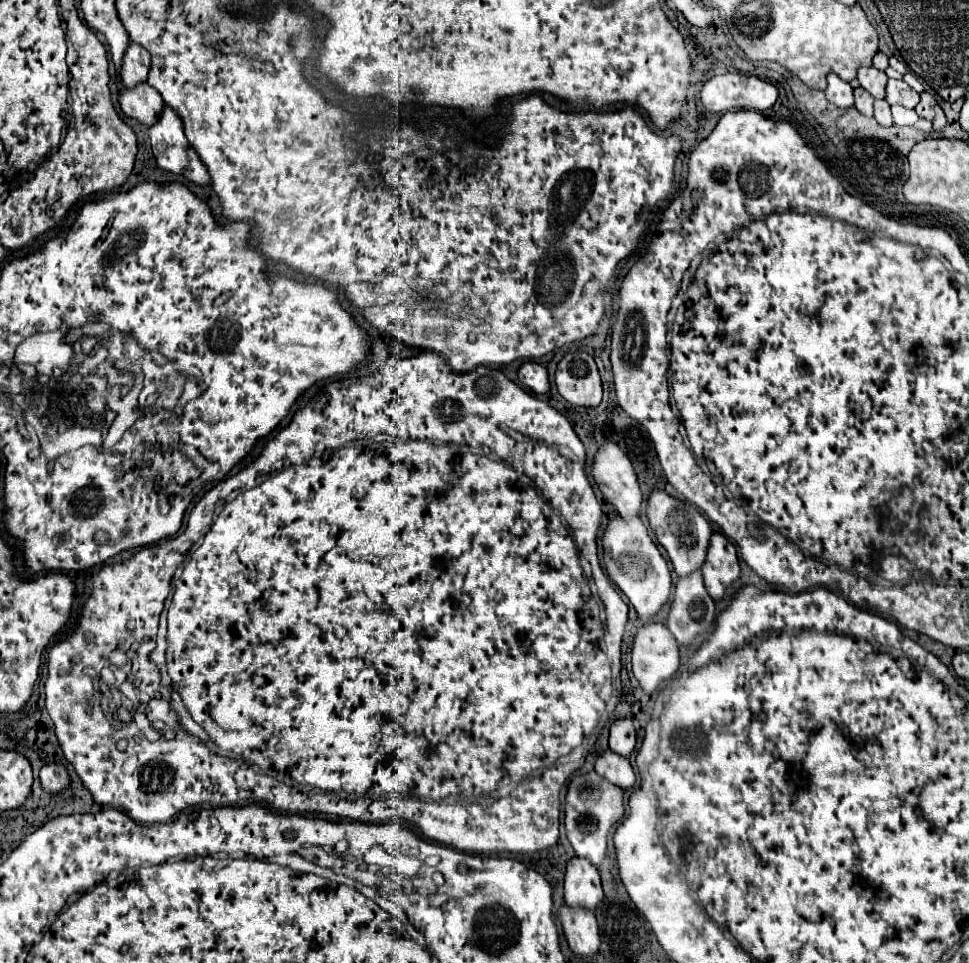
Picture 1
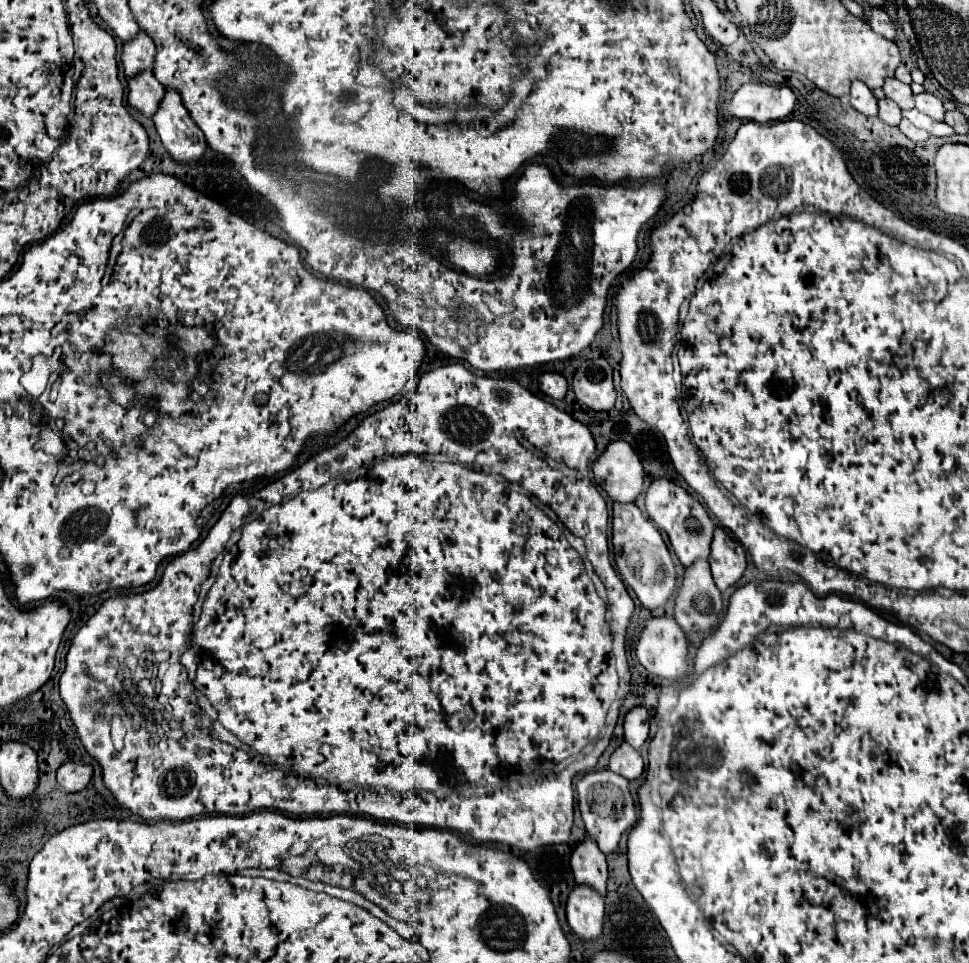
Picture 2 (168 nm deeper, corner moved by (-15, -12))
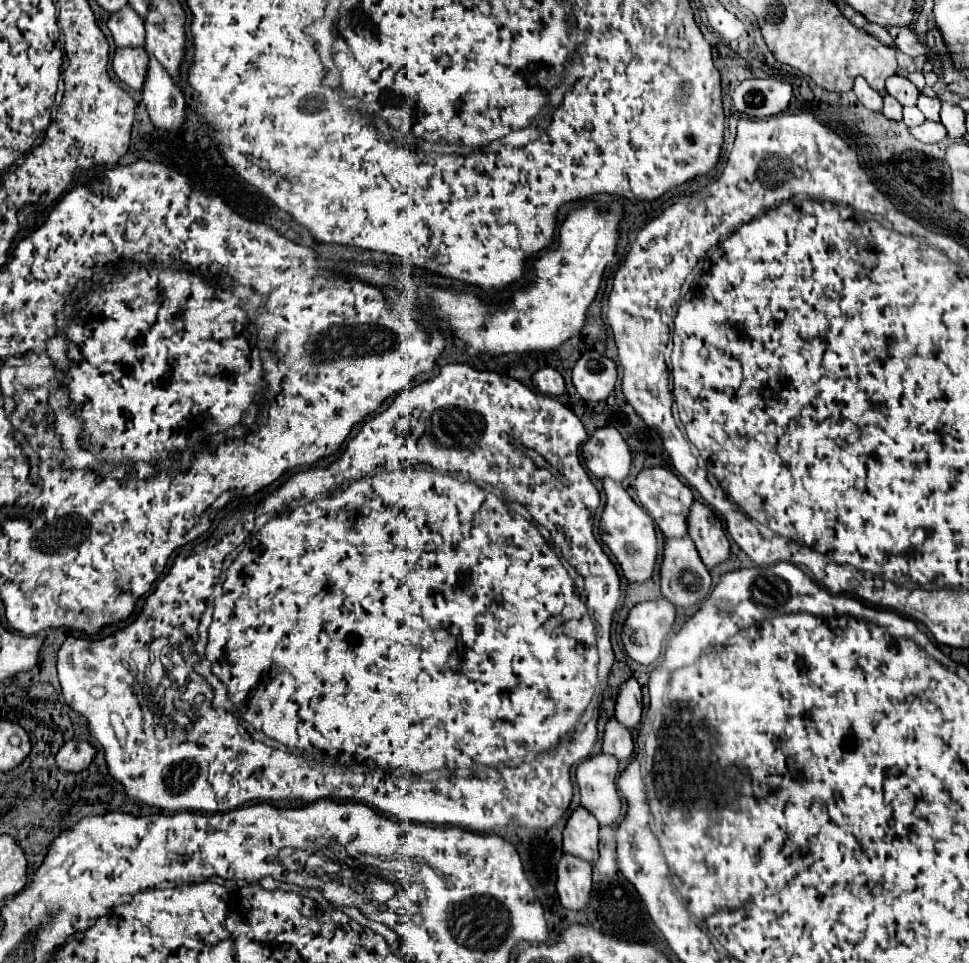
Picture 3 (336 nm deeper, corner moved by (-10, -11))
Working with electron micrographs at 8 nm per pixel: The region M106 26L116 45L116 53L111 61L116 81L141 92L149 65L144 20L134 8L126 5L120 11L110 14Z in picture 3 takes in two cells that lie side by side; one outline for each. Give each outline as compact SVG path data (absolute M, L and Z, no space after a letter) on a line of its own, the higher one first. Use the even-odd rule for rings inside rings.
M126 5L110 14L106 26L118 47L145 47L144 20L134 8Z
M116 46L115 51L111 68L116 75L116 81L122 83L124 87L141 92L149 65L149 54L145 47Z

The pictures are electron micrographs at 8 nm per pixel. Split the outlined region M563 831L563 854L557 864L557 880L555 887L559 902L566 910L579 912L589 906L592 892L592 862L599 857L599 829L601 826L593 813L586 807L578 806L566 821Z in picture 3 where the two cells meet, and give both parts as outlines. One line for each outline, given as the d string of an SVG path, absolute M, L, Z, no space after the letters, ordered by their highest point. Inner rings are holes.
M578 806L566 821L563 831L563 852L593 862L599 857L599 829L593 813Z
M562 854L557 864L555 887L559 902L566 910L586 910L591 899L592 863L578 856Z

